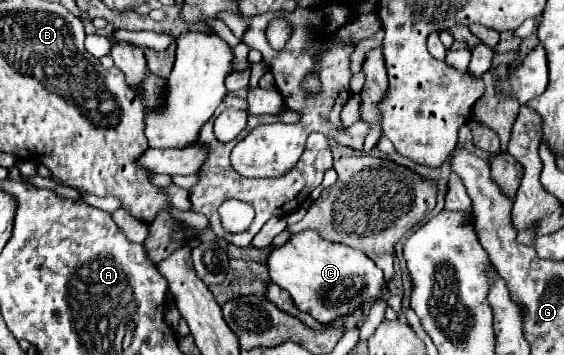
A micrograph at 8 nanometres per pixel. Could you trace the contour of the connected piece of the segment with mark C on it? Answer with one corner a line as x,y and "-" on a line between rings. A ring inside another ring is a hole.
300,231
290,235
282,247
274,247
266,259
270,281
288,291
294,305
312,315
316,321
328,325
336,317
350,315
364,299
380,299
386,291
382,271
372,259
342,243
330,243
316,231

